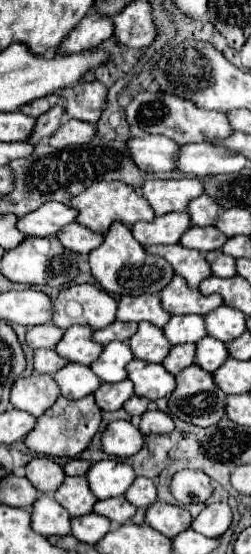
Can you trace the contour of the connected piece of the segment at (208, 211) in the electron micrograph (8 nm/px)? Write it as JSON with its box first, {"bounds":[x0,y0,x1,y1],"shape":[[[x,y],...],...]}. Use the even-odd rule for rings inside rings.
{"bounds":[187,195,219,227],"shape":[[[199,195],[195,199],[191,199],[191,205],[187,207],[187,213],[191,217],[191,225],[193,227],[207,227],[207,225],[215,225],[217,217],[219,217],[219,207],[217,203],[207,197],[207,195]]]}

